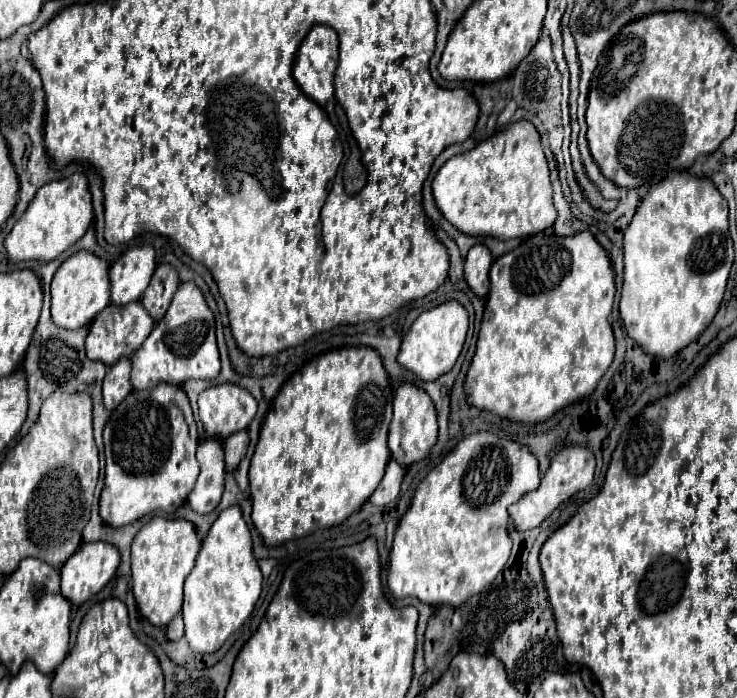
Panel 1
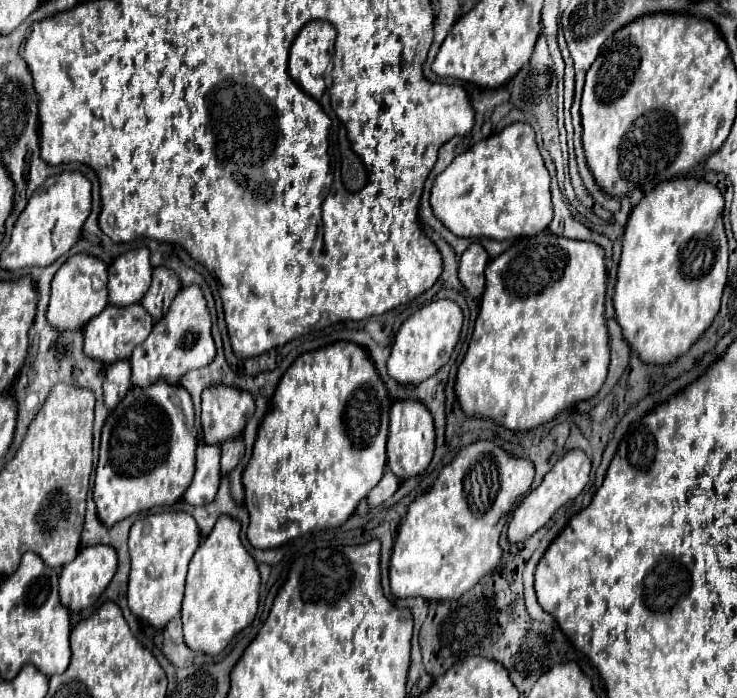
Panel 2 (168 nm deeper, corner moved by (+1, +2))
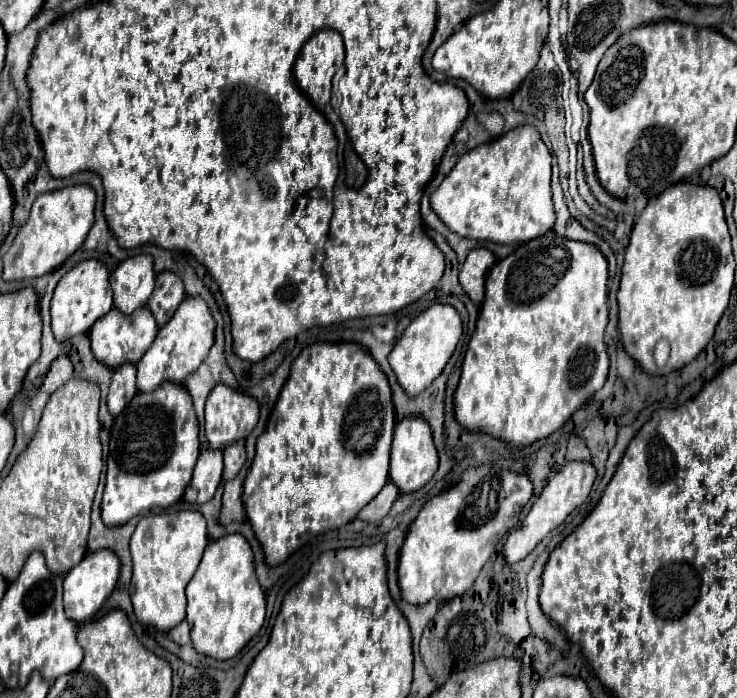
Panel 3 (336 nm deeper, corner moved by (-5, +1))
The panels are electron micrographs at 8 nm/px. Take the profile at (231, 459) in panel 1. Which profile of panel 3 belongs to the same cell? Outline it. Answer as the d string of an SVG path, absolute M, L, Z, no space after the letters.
M235 442L231 446L227 446L223 450L223 456L225 456L225 470L223 470L223 482L227 480L233 480L241 466L245 464L245 444L243 442Z

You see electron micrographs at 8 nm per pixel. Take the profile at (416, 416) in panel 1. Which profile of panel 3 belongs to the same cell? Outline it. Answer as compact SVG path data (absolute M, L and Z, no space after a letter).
M419 416L403 418L395 426L395 436L393 436L393 446L391 446L389 480L393 480L395 486L399 486L399 490L403 494L411 494L411 492L417 492L419 488L423 488L433 478L435 472L437 472L437 450L433 444L431 428Z

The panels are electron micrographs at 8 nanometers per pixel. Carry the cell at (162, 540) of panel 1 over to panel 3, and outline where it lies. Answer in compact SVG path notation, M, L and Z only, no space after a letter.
M197 510L143 516L131 536L131 604L139 624L169 632L185 618L185 586L193 578L209 544L205 518Z

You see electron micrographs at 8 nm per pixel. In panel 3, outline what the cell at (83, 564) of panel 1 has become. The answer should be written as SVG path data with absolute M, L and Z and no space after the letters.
M97 550L87 554L67 576L63 582L63 602L65 602L65 614L75 624L87 622L109 598L109 594L115 588L115 582L119 578L119 558L111 550Z

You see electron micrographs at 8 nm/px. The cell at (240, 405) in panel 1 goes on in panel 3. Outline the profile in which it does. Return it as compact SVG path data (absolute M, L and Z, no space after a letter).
M217 384L205 402L205 436L211 448L223 450L231 442L245 440L259 420L259 404L255 398L233 390L227 384Z

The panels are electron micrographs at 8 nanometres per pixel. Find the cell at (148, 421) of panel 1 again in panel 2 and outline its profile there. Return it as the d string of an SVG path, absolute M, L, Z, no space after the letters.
M155 381L147 389L129 389L103 425L93 489L101 523L113 527L133 513L177 503L195 473L195 447L193 403L181 385Z

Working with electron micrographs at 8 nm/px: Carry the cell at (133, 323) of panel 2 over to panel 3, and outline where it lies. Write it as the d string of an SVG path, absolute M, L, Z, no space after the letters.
M113 308L103 318L99 318L93 324L93 328L89 330L91 350L93 350L95 358L109 368L117 368L127 362L137 364L141 360L141 356L147 352L147 348L153 344L155 336L157 336L157 324L155 324L153 314L147 308L139 308L129 316L125 316Z

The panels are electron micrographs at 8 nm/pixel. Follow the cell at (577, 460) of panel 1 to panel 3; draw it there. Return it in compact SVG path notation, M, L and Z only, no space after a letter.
M569 462L569 464L565 464L547 482L547 486L539 494L537 502L531 506L527 518L523 520L521 528L519 530L513 530L509 534L509 538L507 538L505 546L503 546L503 556L505 556L507 564L515 564L515 562L523 560L553 528L557 528L559 524L563 524L565 518L587 500L593 482L595 482L595 468L591 464L585 464L585 462Z

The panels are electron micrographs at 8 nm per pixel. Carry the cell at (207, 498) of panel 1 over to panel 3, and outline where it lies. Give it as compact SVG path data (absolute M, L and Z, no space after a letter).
M203 450L183 498L187 502L191 502L191 488L193 488L197 492L197 504L209 502L213 498L217 486L221 484L221 472L223 472L221 450Z

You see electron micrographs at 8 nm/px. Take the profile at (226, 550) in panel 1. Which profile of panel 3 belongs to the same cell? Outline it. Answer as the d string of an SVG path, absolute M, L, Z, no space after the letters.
M227 534L213 540L186 587L185 620L191 626L191 640L199 654L229 660L261 630L265 620L265 594L253 570L253 552L241 534Z

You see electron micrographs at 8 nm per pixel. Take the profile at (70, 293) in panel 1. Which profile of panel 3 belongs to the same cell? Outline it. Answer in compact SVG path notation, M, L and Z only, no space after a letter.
M85 260L71 268L57 284L51 300L51 324L57 340L87 334L95 320L113 308L113 292L109 290L109 270L99 260Z

